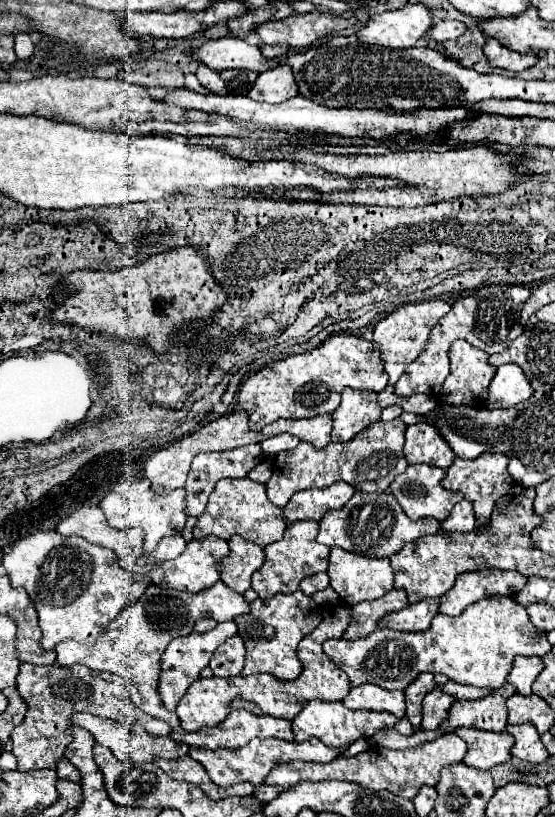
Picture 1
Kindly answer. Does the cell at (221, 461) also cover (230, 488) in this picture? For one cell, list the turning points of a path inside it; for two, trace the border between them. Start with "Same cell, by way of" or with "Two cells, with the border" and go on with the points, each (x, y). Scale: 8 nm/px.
Two cells, with the border (197, 518), (205, 511), (209, 495), (213, 492), (217, 481), (224, 478), (247, 477)

